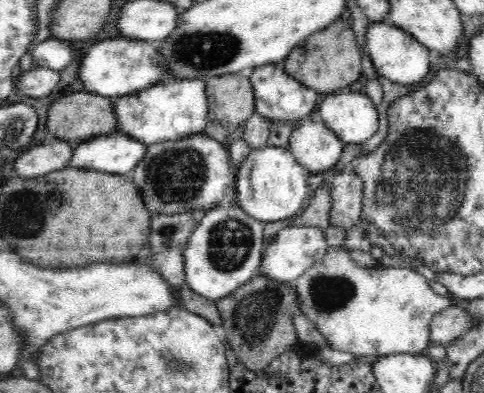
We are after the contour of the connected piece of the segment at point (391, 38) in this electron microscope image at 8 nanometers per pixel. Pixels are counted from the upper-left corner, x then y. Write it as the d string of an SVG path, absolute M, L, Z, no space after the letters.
M388 20L382 21L370 24L368 40L366 40L366 52L370 54L370 60L377 74L396 84L412 86L412 84L425 82L425 76L430 70L430 50L418 43L402 28L396 28Z

